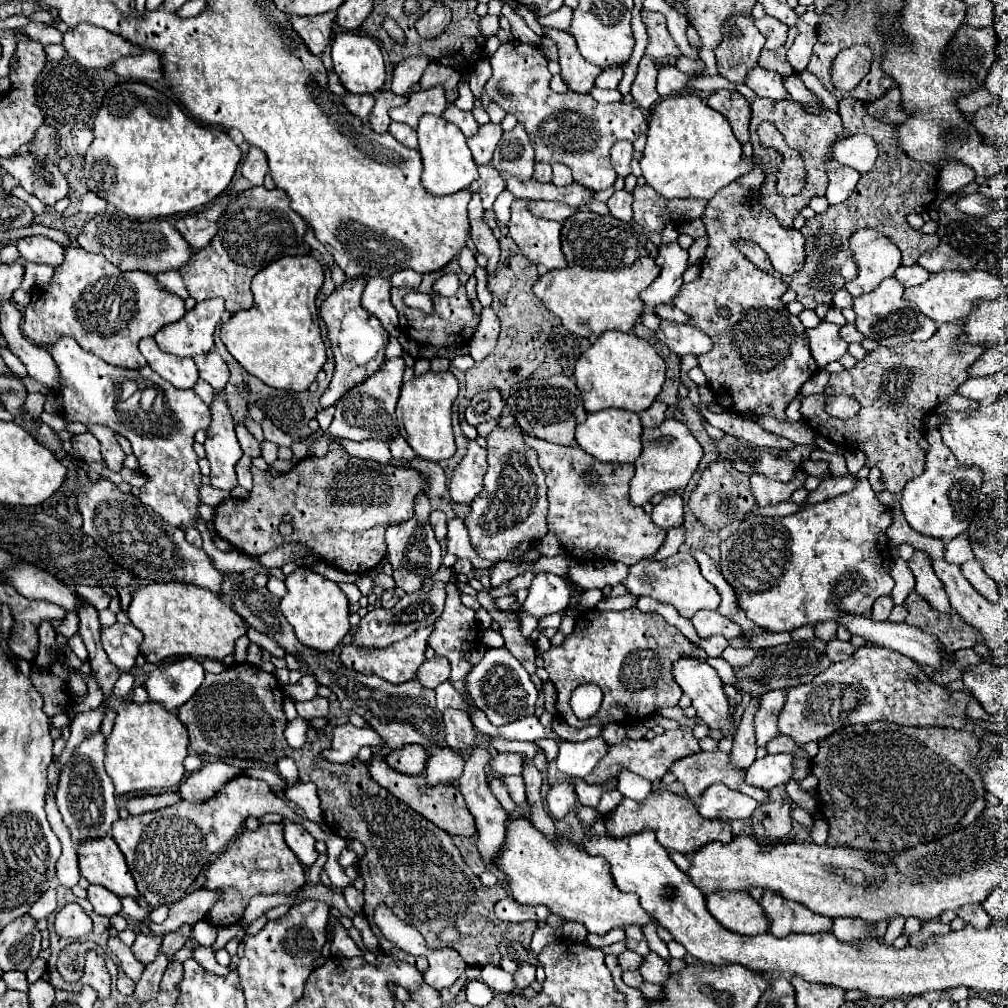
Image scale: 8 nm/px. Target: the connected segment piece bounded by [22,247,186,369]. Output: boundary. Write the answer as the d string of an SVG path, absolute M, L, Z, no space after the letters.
M68 247L50 285L34 287L30 295L32 301L24 309L22 333L34 345L48 347L66 335L76 339L84 351L124 369L142 369L146 365L138 351L142 337L150 337L186 315L184 301L164 291L148 273L120 271L104 255L88 253L82 247Z

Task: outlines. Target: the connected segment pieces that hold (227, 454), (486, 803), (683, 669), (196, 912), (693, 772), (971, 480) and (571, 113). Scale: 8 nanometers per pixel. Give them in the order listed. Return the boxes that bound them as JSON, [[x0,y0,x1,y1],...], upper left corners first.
[[204,395,242,491],[458,747,508,887],[672,657,736,735],[150,889,220,935],[670,751,768,803],[900,427,982,541],[484,41,648,191]]

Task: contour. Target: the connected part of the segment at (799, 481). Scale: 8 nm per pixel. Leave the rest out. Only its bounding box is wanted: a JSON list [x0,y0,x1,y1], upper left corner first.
[750,471,806,507]

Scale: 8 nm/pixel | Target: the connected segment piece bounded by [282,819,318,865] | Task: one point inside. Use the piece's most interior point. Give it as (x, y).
(299, 840)

